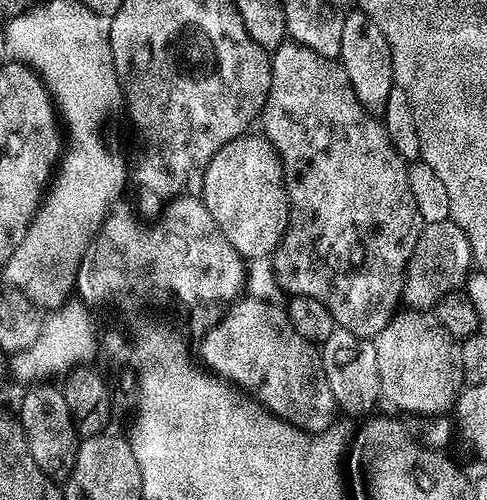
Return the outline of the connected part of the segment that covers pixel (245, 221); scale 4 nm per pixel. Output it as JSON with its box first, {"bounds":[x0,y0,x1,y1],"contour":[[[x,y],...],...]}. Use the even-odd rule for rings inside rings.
{"bounds":[201,135,291,258],"contour":[[[244,135],[225,143],[221,151],[209,159],[207,170],[203,172],[201,182],[201,200],[205,207],[209,207],[209,215],[213,215],[213,223],[221,227],[225,239],[235,248],[240,257],[270,258],[275,248],[281,243],[287,225],[291,222],[291,206],[287,200],[287,188],[283,186],[283,162],[280,161],[277,151],[267,142],[262,135]]]}

